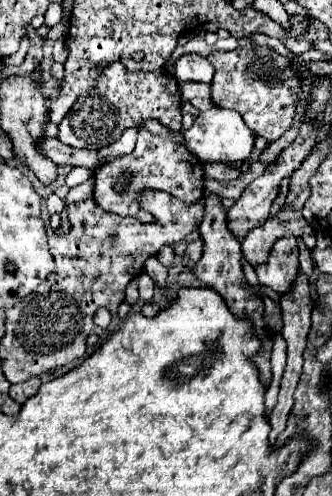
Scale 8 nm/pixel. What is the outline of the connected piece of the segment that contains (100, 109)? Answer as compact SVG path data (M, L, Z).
M111 62L111 66L107 66L101 72L97 86L89 94L83 94L73 104L73 110L69 110L69 114L63 118L63 122L59 124L59 136L57 138L63 144L75 146L75 148L101 148L101 146L107 146L107 144L119 140L119 136L125 128L139 126L145 118L157 118L159 122L163 122L171 130L181 130L181 94L179 94L177 80L167 70L129 72L121 62Z

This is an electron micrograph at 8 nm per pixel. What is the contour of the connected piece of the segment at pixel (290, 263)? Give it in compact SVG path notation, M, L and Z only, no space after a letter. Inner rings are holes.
M295 236L279 238L269 252L269 260L265 264L255 266L259 282L279 294L285 294L285 290L289 290L289 282L293 282L293 274L297 274L299 270L297 254L299 250Z

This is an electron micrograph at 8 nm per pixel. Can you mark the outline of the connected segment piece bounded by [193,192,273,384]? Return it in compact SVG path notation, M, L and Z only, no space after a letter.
M215 192L205 194L205 214L203 214L203 222L199 226L199 232L201 232L201 238L203 238L205 246L203 246L203 256L195 264L193 272L203 282L203 286L209 286L209 288L217 290L225 298L225 302L227 302L229 310L233 310L233 314L237 314L239 318L247 316L249 320L255 322L257 334L265 338L265 342L263 342L265 346L261 348L259 356L253 358L253 362L257 364L257 368L261 372L261 380L265 384L269 384L271 382L271 364L269 364L269 358L271 358L271 346L273 346L273 342L267 340L267 332L263 330L263 302L259 298L255 298L255 294L251 294L251 292L247 292L243 288L241 242L239 242L239 238L233 236L233 232L227 226L227 210L223 208L221 202L223 202L223 196L219 196Z

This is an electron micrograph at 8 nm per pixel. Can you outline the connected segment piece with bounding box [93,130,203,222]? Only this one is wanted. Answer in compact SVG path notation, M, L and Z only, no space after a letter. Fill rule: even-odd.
M139 130L135 150L127 156L115 156L99 164L93 172L93 180L93 198L103 210L121 216L133 216L143 222L147 222L147 212L143 212L135 200L141 188L165 190L185 204L193 204L203 198L203 166L197 156L185 148L179 132L173 132L171 136L155 136L147 130ZM117 182L123 182L121 192L115 190Z

